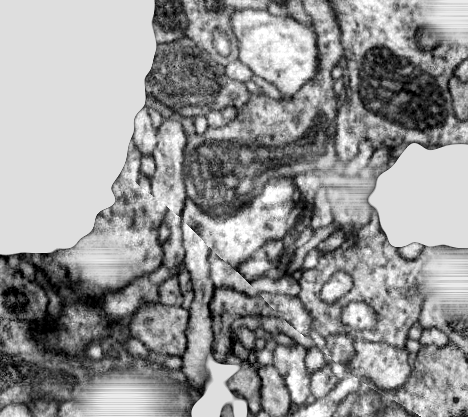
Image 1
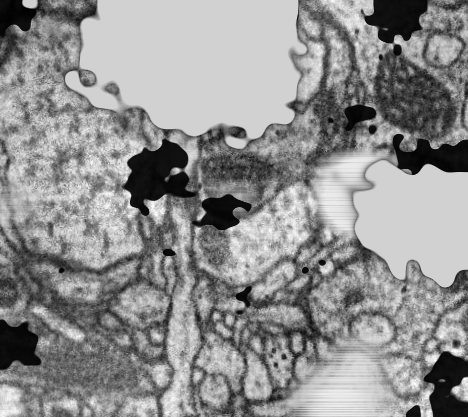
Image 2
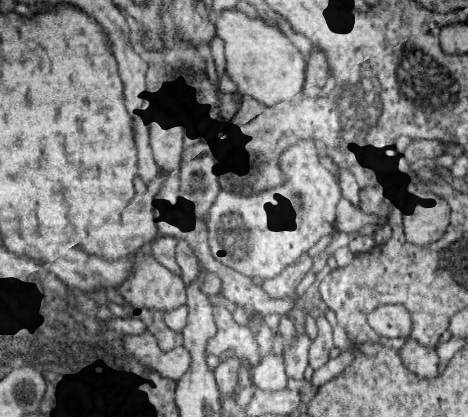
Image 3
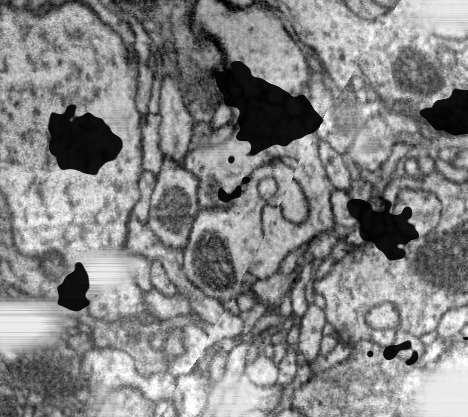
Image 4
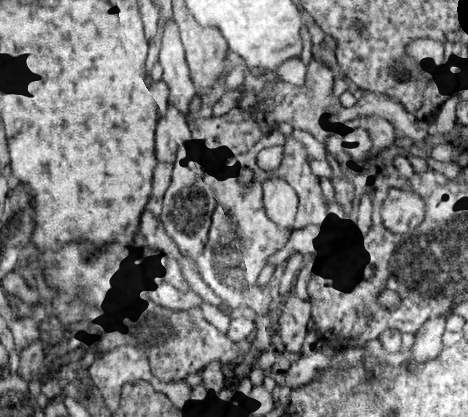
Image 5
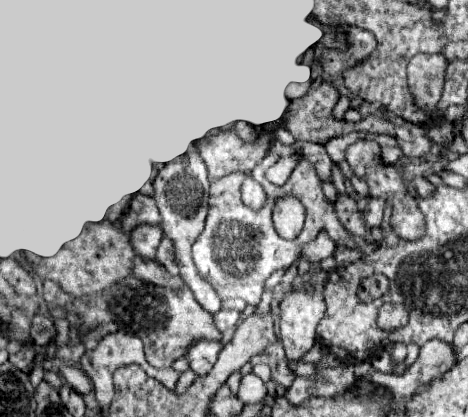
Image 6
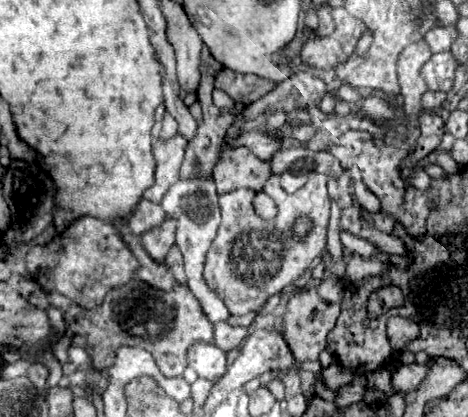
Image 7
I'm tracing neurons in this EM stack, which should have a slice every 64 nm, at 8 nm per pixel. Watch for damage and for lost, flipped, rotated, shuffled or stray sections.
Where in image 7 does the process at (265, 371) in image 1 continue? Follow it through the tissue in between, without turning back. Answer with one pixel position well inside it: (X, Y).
(261, 403)

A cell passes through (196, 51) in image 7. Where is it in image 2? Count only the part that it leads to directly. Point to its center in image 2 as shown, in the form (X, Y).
(184, 142)

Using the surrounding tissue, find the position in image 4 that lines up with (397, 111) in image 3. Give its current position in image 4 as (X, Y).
(389, 106)

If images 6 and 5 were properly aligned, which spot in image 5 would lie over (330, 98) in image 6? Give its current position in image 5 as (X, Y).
(324, 83)

